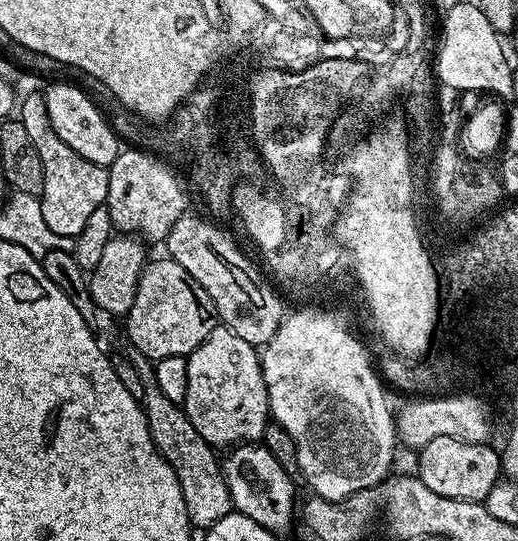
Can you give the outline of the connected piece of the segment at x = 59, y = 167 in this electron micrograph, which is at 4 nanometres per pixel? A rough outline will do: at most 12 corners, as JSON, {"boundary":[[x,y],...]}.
{"boundary":[[43,92],[19,102],[46,227],[75,239],[107,202],[108,170],[50,127]]}

